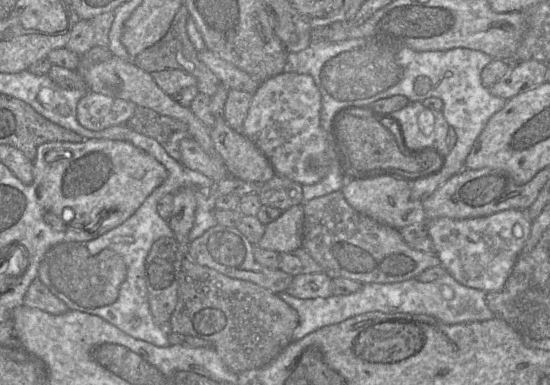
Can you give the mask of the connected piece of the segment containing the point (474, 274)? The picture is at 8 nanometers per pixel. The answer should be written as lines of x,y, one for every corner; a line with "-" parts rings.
518,209
468,219
440,217
427,220
425,224
441,265
459,283
485,292
504,288
532,229
526,211

